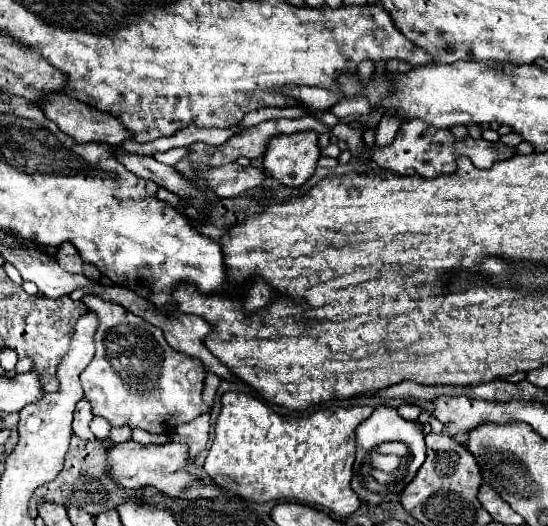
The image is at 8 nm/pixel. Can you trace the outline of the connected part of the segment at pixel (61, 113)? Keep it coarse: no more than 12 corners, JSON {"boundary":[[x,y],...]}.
{"boundary":[[68,95],[44,115],[78,143],[118,147],[132,133],[114,115]]}

